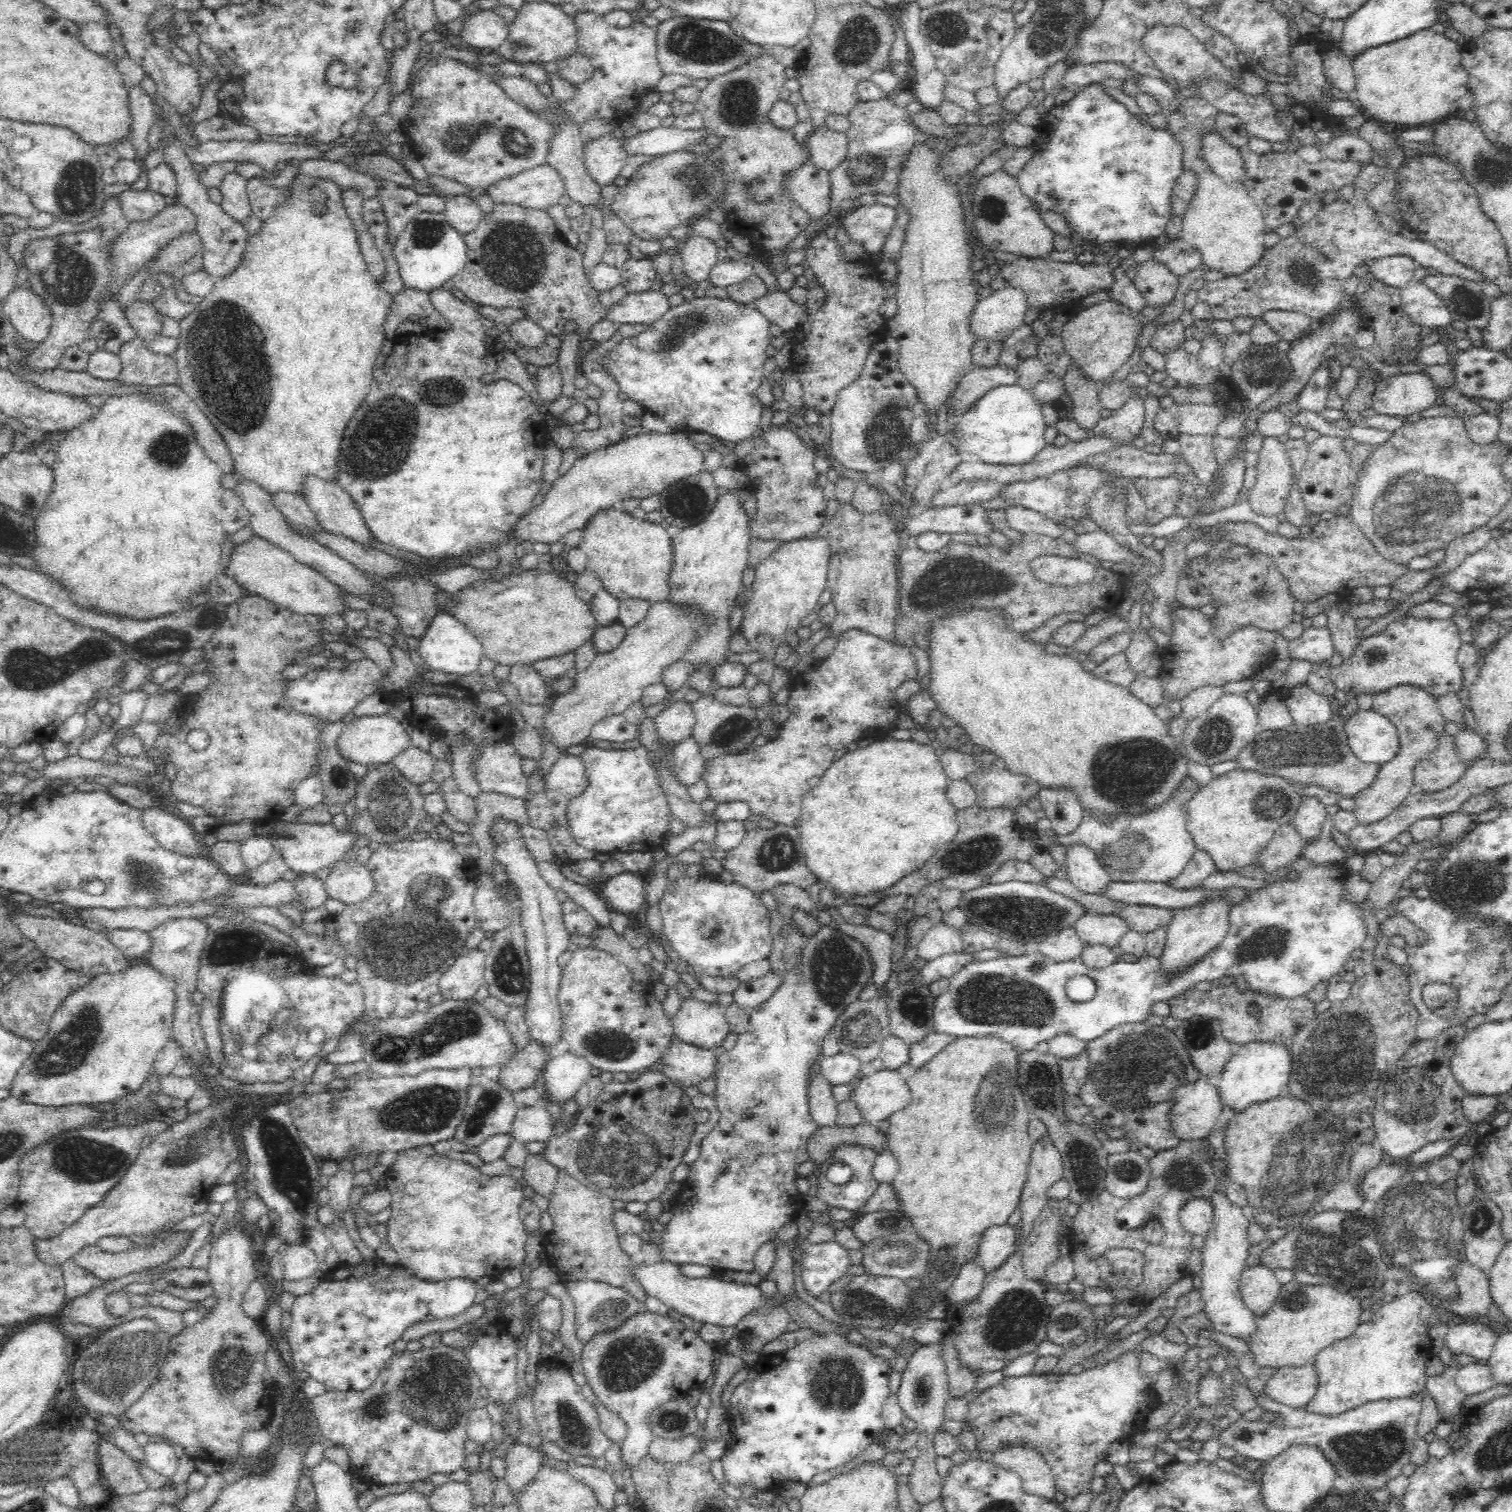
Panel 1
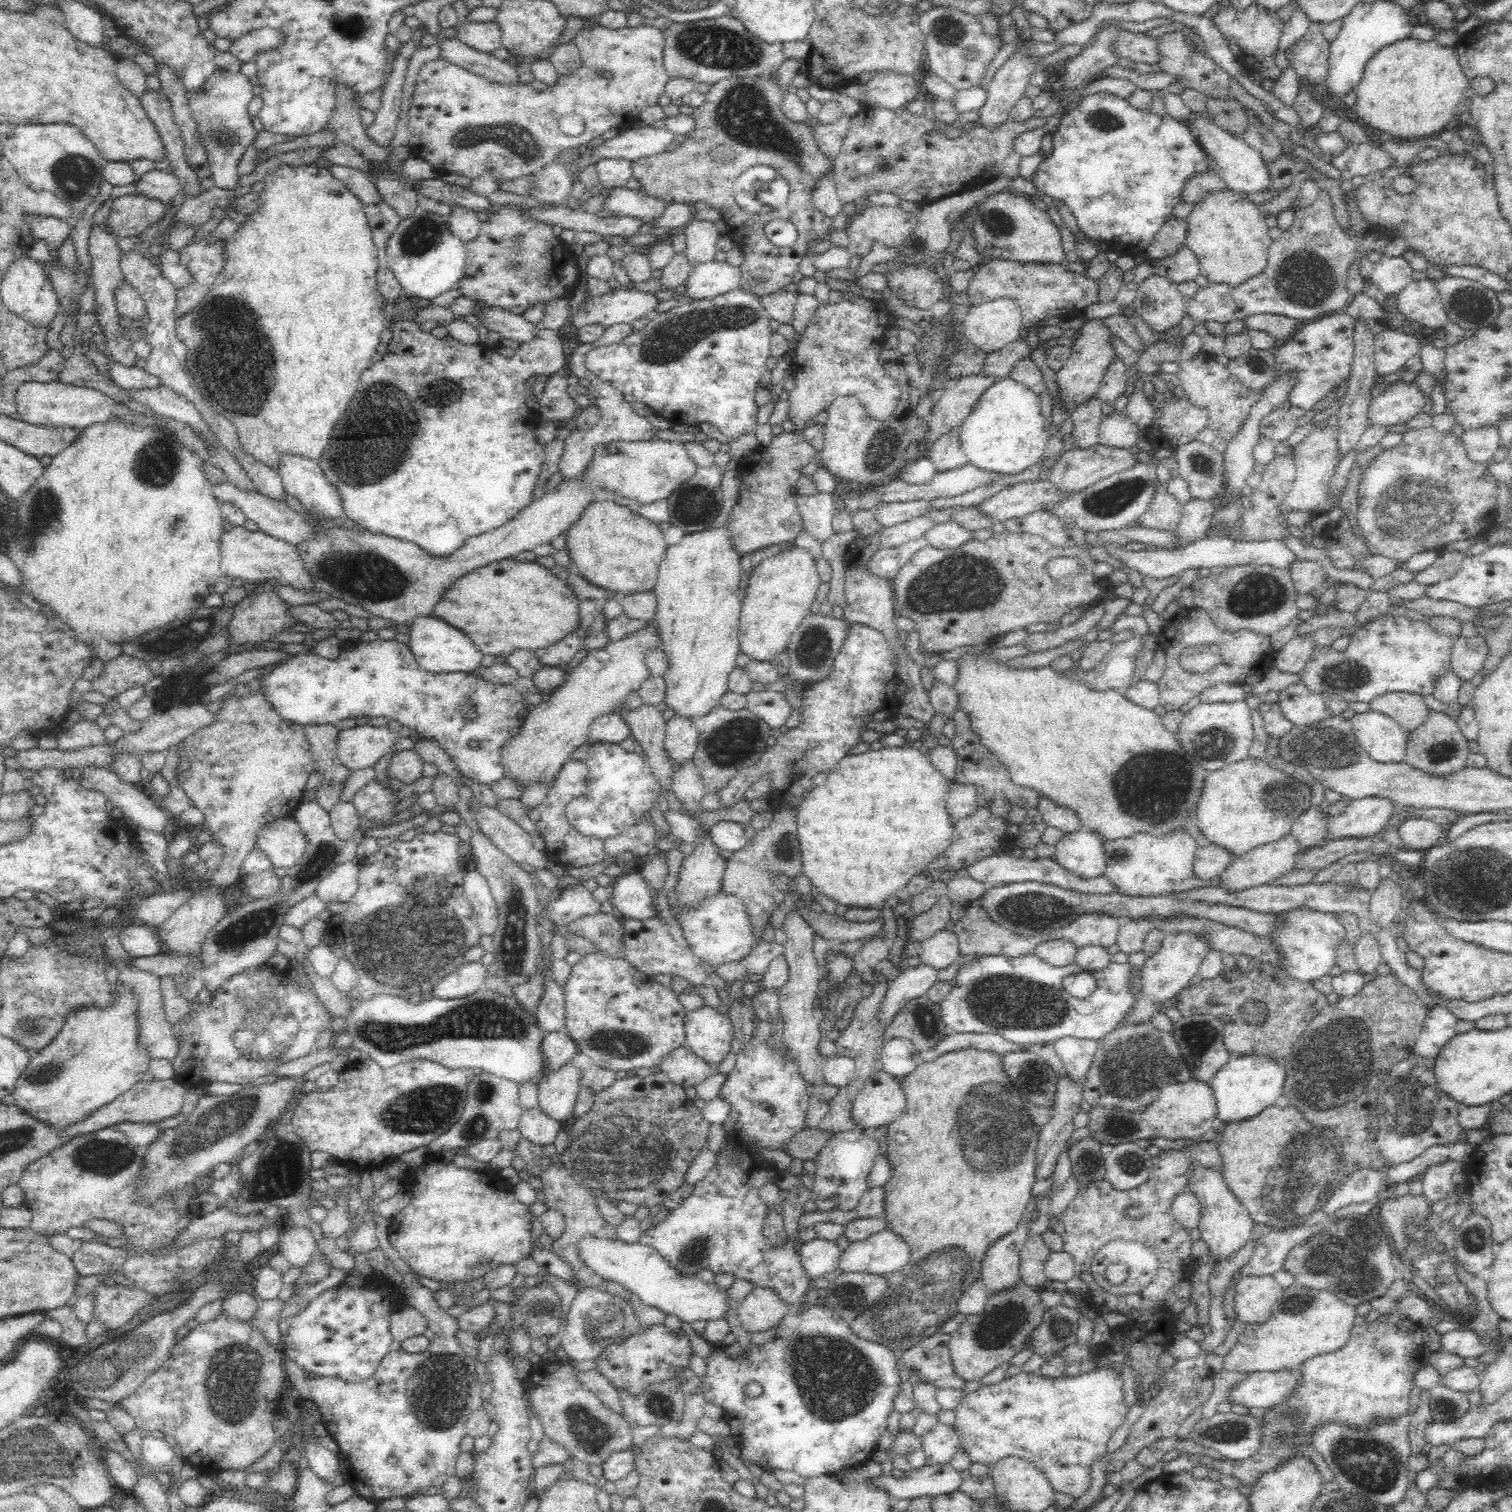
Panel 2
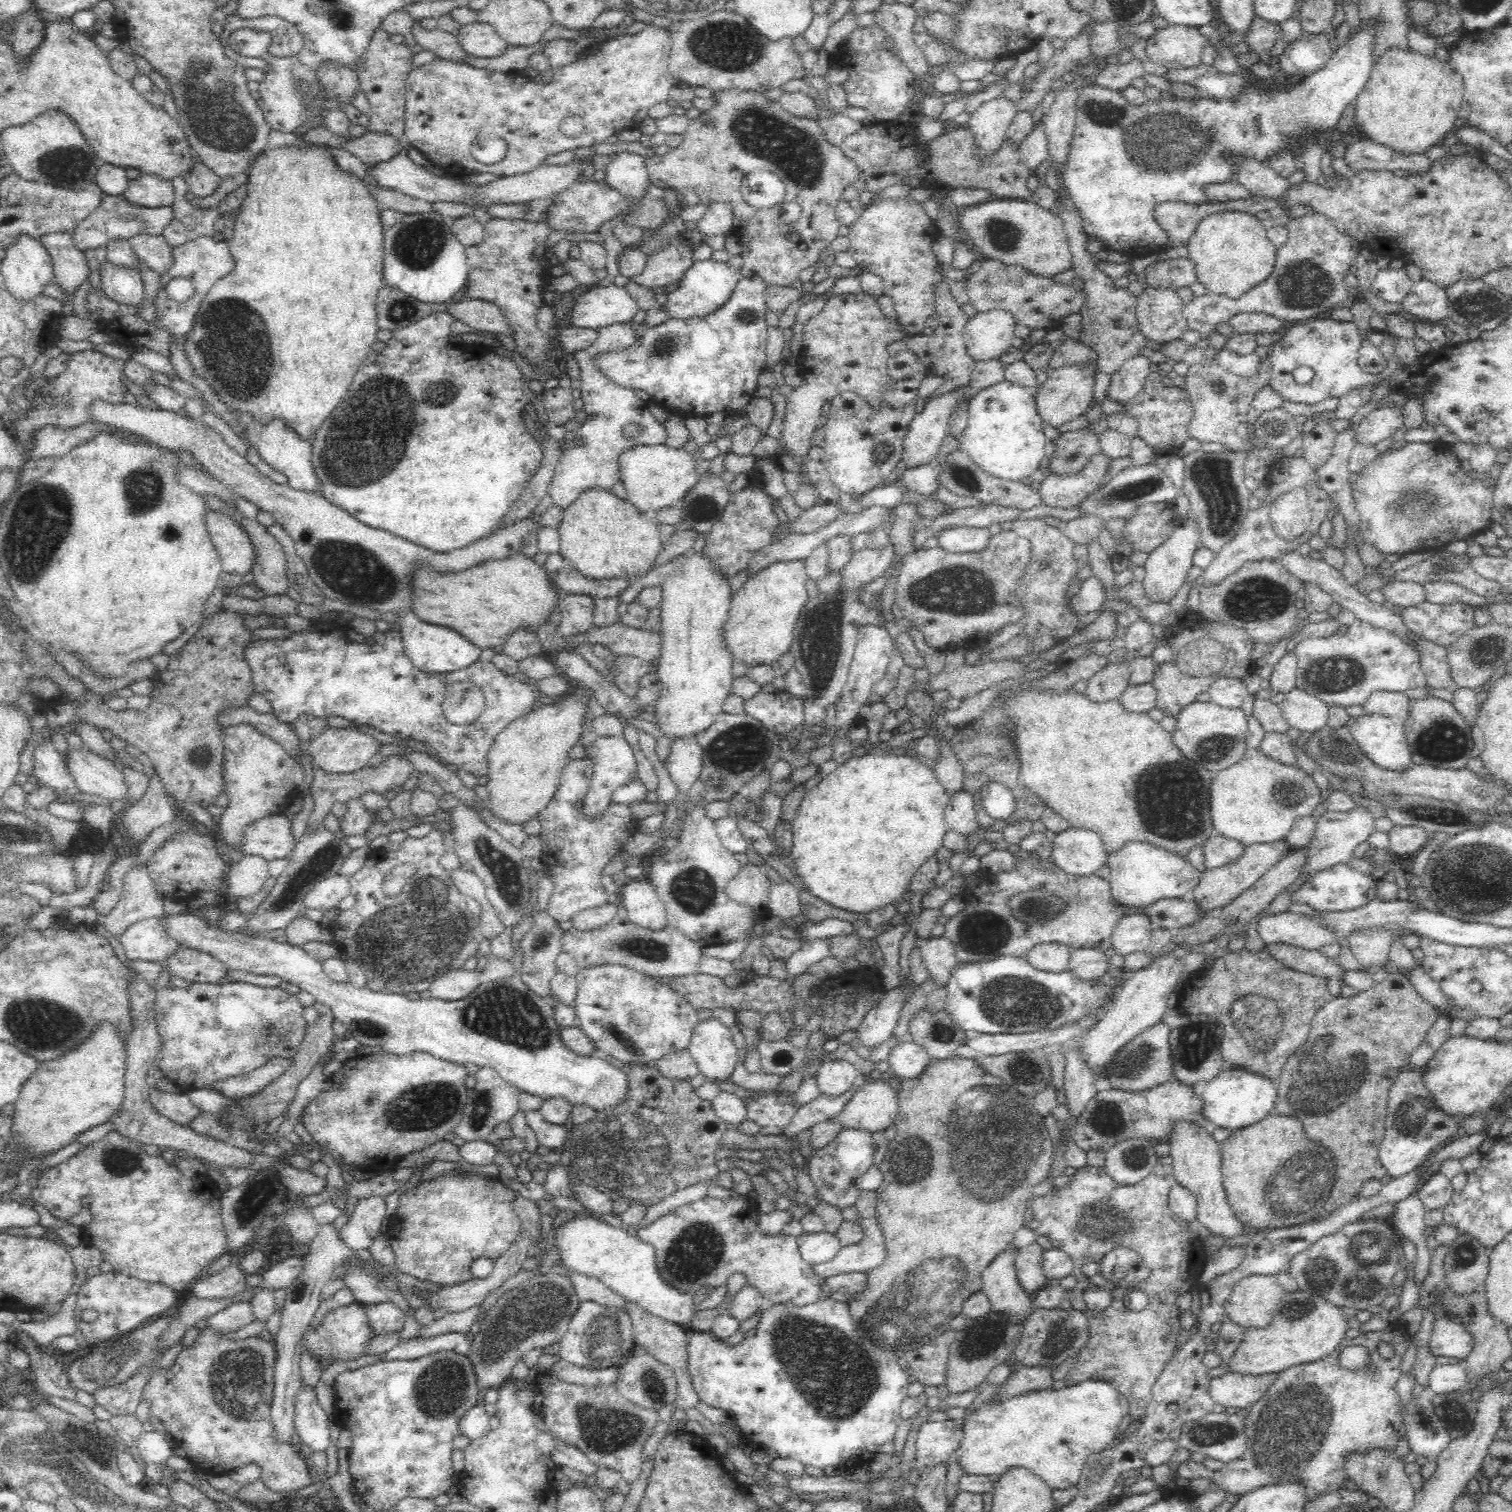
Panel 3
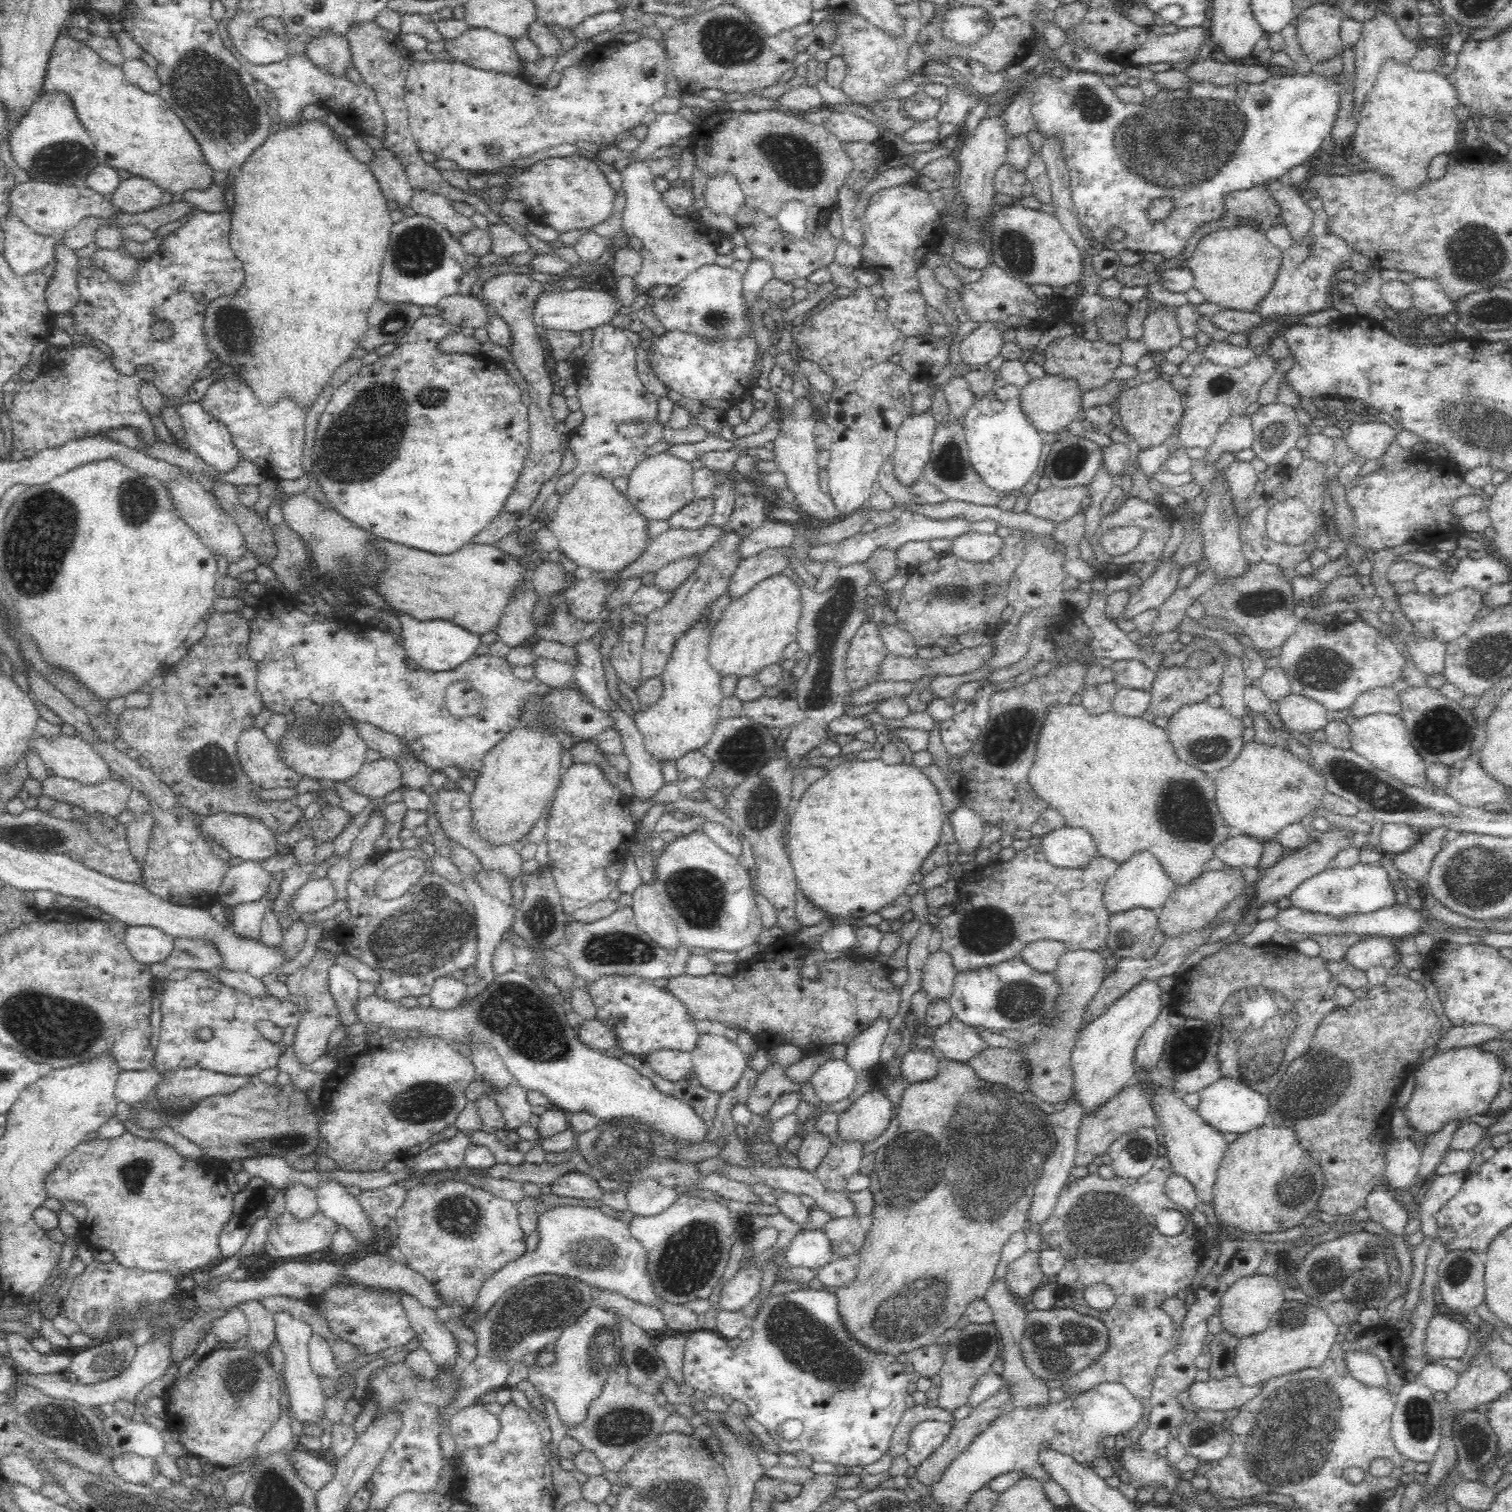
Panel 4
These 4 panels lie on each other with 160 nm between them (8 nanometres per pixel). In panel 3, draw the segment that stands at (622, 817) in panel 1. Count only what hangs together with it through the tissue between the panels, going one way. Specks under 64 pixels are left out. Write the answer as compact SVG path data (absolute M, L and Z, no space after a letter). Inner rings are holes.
M614 736L614 738L599 737L595 742L592 742L592 747L588 748L586 756L593 762L593 774L590 786L581 801L579 812L586 821L594 822L606 815L608 809L614 807L612 794L616 788L637 781L638 773L634 753L625 738L618 736Z

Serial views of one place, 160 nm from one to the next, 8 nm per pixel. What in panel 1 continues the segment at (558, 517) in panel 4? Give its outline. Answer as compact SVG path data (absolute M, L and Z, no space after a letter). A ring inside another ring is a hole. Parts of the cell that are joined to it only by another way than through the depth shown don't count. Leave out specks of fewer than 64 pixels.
M620 506L608 508L586 524L579 543L577 547L588 558L585 568L596 572L603 588L615 598L648 600L651 604L669 600L673 545L664 524L637 520Z

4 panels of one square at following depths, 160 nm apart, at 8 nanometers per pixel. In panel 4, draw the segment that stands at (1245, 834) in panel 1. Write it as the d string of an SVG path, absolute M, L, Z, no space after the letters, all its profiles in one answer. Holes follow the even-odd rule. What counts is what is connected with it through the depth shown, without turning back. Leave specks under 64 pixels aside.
M1255 741L1246 743L1237 756L1236 760L1215 774L1214 779L1218 811L1220 811L1220 815L1222 815L1222 819L1224 819L1226 826L1232 829L1232 833L1246 835L1259 840L1260 842L1271 842L1275 840L1275 836L1282 830L1282 828L1288 826L1289 824L1294 824L1294 822L1301 822L1301 820L1305 816L1308 816L1311 811L1314 811L1321 806L1322 797L1327 793L1325 778L1320 777L1316 773L1314 767L1308 765L1308 763L1305 761L1299 760L1294 754L1290 753L1288 749L1284 750L1280 748L1270 748L1268 746L1258 744Z

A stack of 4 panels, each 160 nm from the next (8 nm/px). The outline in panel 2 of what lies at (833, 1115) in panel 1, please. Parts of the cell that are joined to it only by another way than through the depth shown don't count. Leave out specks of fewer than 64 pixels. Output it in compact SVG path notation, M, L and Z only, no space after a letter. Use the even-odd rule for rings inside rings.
M792 910L783 921L782 928L786 931L788 939L783 946L783 954L789 967L789 978L779 992L779 1010L784 1017L783 1040L795 1054L795 1061L807 1087L824 1086L825 1057L819 1054L818 1045L824 1036L820 1033L820 1024L825 1014L815 1011L813 1003L817 998L816 992L822 979L815 954L813 953L813 942L815 931L800 916L800 913Z

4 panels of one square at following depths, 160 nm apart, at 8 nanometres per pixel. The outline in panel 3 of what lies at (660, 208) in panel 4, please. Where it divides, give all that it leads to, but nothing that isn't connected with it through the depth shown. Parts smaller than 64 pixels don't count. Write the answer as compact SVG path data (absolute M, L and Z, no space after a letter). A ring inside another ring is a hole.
M629 151L616 154L614 160L605 166L603 180L635 202L647 196L646 188L650 186L644 158ZM676 239L667 249L662 249L656 256L648 257L647 266L642 274L631 279L652 289L678 282L685 275L684 272L694 264L692 253L684 245L684 239Z

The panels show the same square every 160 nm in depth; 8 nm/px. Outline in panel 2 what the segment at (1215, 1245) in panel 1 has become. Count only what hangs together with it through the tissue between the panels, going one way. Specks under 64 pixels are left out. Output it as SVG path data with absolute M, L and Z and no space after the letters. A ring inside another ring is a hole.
M1196 1163L1191 1164L1191 1170L1193 1171L1189 1174L1188 1190L1198 1197L1202 1208L1202 1216L1197 1228L1201 1234L1201 1240L1207 1246L1208 1255L1214 1259L1214 1266L1217 1267L1250 1240L1252 1227L1255 1223L1250 1219L1247 1208L1228 1188L1223 1179L1223 1173L1216 1171L1216 1169L1200 1167Z

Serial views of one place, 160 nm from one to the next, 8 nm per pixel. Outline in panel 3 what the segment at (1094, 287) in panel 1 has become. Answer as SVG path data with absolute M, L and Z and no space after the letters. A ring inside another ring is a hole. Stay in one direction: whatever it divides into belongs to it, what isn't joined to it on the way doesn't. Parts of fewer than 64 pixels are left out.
M987 258L974 274L968 276L966 288L969 303L977 312L1002 308L1013 314L1018 324L1034 330L1053 328L1062 318L1079 312L1087 299L1083 289L1075 287L1072 282L1062 284L1053 276L1040 276L1020 266L1004 265L998 260Z

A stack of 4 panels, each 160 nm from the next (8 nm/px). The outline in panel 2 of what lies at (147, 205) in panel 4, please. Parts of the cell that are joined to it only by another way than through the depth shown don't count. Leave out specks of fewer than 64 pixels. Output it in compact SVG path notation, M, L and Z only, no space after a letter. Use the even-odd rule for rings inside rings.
M152 168L141 175L137 193L148 198L156 198L166 204L174 199L179 189L178 179L173 172Z

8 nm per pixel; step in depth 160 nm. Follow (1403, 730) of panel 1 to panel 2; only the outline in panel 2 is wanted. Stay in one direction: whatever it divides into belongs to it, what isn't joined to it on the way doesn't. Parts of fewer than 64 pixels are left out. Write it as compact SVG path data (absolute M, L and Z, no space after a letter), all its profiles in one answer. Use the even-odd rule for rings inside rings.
M1389 692L1369 702L1369 709L1391 716L1406 732L1415 731L1428 718L1424 697L1411 692ZM1381 796L1351 799L1345 812L1326 820L1330 836L1327 840L1342 836L1374 836L1388 822L1396 807L1393 800Z

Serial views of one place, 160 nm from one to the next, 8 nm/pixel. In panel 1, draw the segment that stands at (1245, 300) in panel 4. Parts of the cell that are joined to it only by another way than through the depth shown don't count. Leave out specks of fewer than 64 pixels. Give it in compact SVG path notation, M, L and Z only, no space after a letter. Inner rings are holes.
M1204 162L1204 167L1196 171L1198 186L1194 190L1190 202L1187 204L1186 212L1183 212L1182 228L1178 238L1185 240L1202 253L1202 263L1208 266L1209 270L1220 270L1222 274L1242 274L1250 267L1254 267L1265 254L1264 234L1265 228L1263 212L1259 209L1254 199L1249 195L1243 182L1226 182L1222 180L1211 167Z

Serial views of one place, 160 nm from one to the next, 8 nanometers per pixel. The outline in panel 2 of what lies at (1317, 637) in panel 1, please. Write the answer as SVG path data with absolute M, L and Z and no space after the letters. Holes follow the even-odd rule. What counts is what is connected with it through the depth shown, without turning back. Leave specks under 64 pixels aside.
M1309 634L1297 635L1281 650L1273 653L1270 664L1282 672L1300 673L1312 658L1316 647Z

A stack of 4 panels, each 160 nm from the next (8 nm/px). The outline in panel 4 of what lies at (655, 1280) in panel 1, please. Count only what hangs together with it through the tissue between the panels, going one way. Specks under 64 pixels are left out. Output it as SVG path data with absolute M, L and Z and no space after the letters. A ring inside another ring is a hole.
M556 1205L540 1214L536 1236L540 1238L537 1250L525 1252L506 1264L481 1286L474 1304L476 1318L484 1316L494 1300L508 1288L541 1274L571 1276L592 1287L616 1292L656 1309L665 1301L657 1295L647 1271L647 1249L618 1218L605 1216L595 1207Z

